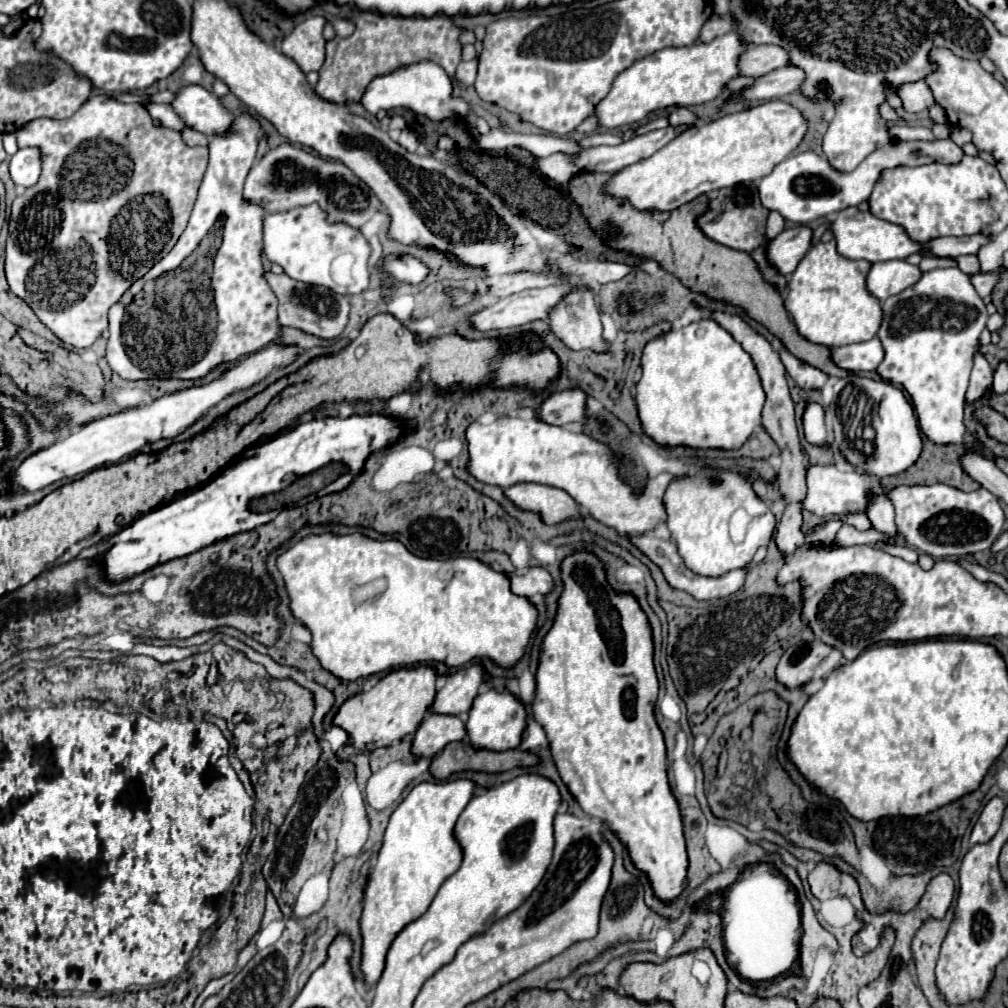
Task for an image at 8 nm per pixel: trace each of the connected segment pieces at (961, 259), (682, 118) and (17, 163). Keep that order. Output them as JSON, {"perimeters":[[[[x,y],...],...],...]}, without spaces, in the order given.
{"perimeters":[[[[956,256],[956,258],[952,258],[952,260],[956,260],[956,264],[958,264],[958,268],[962,270],[962,272],[966,272],[966,274],[978,274],[978,260],[976,260],[976,256]]],[[[674,108],[668,120],[670,120],[670,126],[678,128],[678,126],[692,126],[692,124],[698,124],[698,122],[700,122],[700,116],[694,114],[694,112],[688,110],[688,108]]],[[[20,148],[10,158],[10,176],[16,186],[30,188],[38,182],[42,170],[42,156],[38,148]]]]}

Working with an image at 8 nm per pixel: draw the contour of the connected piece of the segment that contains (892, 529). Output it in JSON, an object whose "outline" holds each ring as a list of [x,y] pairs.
{"outline":[[[876,494],[868,498],[868,508],[866,508],[866,516],[870,520],[870,524],[888,534],[888,536],[896,536],[896,524],[894,524],[894,506],[892,500],[886,494]]]}

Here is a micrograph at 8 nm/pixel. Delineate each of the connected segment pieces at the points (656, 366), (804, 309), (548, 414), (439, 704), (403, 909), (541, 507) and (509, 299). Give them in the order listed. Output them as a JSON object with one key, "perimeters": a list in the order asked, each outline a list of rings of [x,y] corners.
{"perimeters":[[[[700,320],[700,322],[692,322],[686,328],[680,330],[670,330],[668,334],[662,334],[654,340],[650,340],[644,348],[642,354],[642,378],[636,384],[636,406],[638,406],[638,418],[642,424],[642,430],[646,436],[650,436],[656,444],[660,446],[688,446],[688,448],[720,448],[720,450],[738,450],[754,432],[756,426],[760,426],[760,412],[764,406],[764,390],[760,384],[760,376],[756,372],[756,366],[752,364],[752,358],[748,356],[748,352],[744,352],[744,348],[724,330],[720,328],[714,320]]],[[[818,242],[800,260],[798,268],[788,280],[784,306],[794,320],[798,332],[828,348],[838,348],[852,342],[864,342],[876,336],[882,322],[880,302],[866,290],[866,274],[870,264],[866,260],[850,260],[836,252],[836,242]]],[[[578,388],[574,390],[556,390],[546,396],[546,400],[536,408],[536,418],[554,424],[566,426],[570,422],[580,422],[584,418],[586,394]]],[[[480,666],[462,668],[446,678],[446,684],[436,690],[436,696],[428,708],[428,712],[436,714],[460,714],[468,712],[472,700],[478,694],[478,688],[484,680]]],[[[470,780],[420,782],[390,816],[382,850],[368,878],[364,912],[360,918],[364,938],[362,972],[366,990],[378,982],[384,970],[384,956],[394,936],[428,910],[442,882],[460,868],[462,850],[454,838],[454,824],[470,802],[472,790],[474,784]]],[[[522,482],[504,488],[504,496],[520,510],[538,514],[544,524],[560,524],[564,520],[576,520],[582,516],[580,504],[564,490],[554,486]]],[[[546,286],[510,294],[472,314],[468,324],[476,330],[488,332],[498,328],[522,326],[532,320],[542,320],[544,316],[548,316],[548,308],[552,308],[552,304],[556,304],[556,300],[560,300],[560,296],[570,290],[572,286]]]]}

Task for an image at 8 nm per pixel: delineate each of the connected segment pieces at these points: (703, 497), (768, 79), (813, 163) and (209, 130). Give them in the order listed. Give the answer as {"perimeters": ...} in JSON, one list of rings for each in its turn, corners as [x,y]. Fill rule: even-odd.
{"perimeters":[[[[710,472],[706,476],[684,476],[674,480],[664,496],[666,512],[668,512],[668,528],[672,538],[678,546],[680,556],[684,558],[686,566],[702,576],[722,576],[724,572],[744,568],[756,554],[760,546],[768,546],[774,530],[774,516],[770,508],[754,494],[750,484],[740,476],[740,472]],[[712,476],[720,478],[720,484],[712,486]]],[[[784,66],[776,72],[764,74],[756,80],[756,84],[752,88],[742,90],[742,100],[774,100],[774,98],[782,98],[790,92],[800,90],[800,86],[806,80],[806,72],[800,66]]],[[[950,138],[936,140],[936,142],[896,142],[896,144],[886,144],[884,148],[878,148],[854,172],[844,174],[844,172],[836,172],[826,158],[808,150],[808,152],[792,154],[786,160],[782,160],[768,176],[760,180],[758,194],[764,208],[780,212],[786,220],[794,224],[808,224],[816,218],[824,218],[826,214],[840,212],[846,206],[858,206],[860,202],[868,200],[884,168],[894,168],[900,164],[908,164],[908,166],[930,164],[932,160],[952,164],[960,160],[960,156],[964,156],[960,146],[956,146]]],[[[202,86],[182,88],[174,102],[174,110],[186,122],[188,128],[204,132],[208,136],[226,134],[234,126],[234,114],[220,102],[220,98]]]]}

